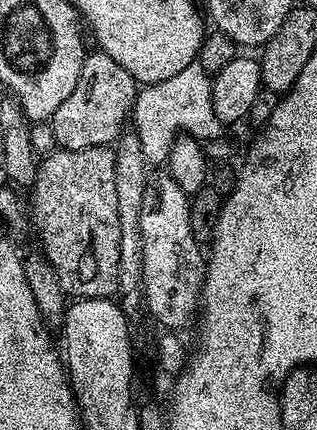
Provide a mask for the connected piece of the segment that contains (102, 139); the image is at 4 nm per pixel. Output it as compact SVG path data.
M100 52L86 53L83 68L79 72L79 84L75 84L71 96L67 96L67 100L63 100L63 104L59 104L59 108L55 108L51 119L58 147L62 150L82 150L116 143L123 130L121 125L124 122L126 125L127 119L130 117L138 89L139 83L133 79L131 72L127 72L127 68L115 64L115 60L111 60L111 56Z

